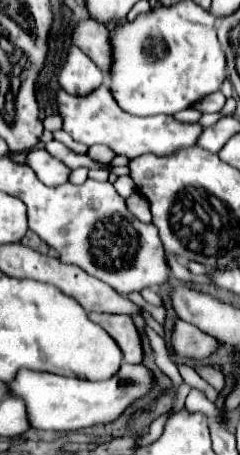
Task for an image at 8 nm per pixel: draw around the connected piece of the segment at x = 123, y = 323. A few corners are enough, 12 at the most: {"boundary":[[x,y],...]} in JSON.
{"boundary":[[89,313],[121,347],[125,363],[143,361],[129,315]]}

